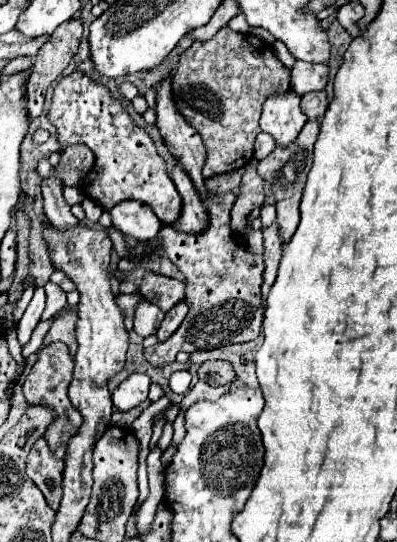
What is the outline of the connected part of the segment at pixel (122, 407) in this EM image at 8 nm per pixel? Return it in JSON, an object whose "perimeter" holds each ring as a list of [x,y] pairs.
{"perimeter":[[[133,373],[113,391],[113,405],[119,411],[129,411],[143,403],[149,393],[151,379],[145,373]]]}

